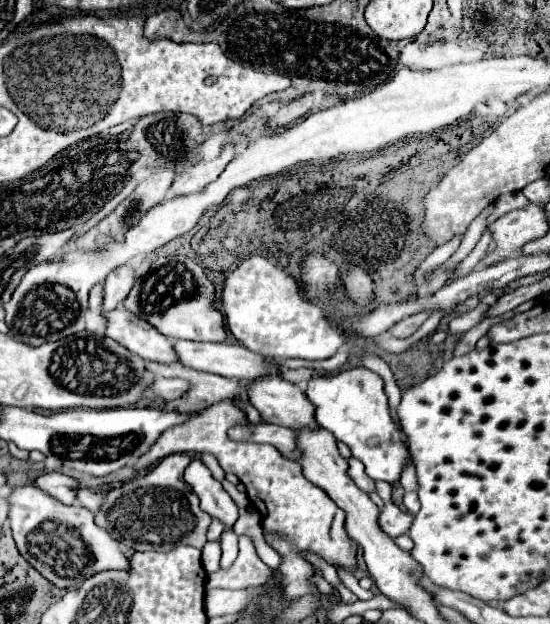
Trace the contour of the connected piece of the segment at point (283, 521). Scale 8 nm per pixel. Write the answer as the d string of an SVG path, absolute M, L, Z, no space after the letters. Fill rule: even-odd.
M214 403L200 415L192 417L188 423L162 433L152 449L136 461L134 469L142 471L172 453L212 453L226 473L234 473L244 483L250 505L254 505L254 509L262 513L266 541L284 557L284 563L278 571L282 573L284 595L290 601L316 591L308 583L308 577L314 575L316 569L310 563L304 563L304 559L298 557L298 551L314 551L330 565L356 569L358 545L348 537L344 529L344 511L322 489L312 485L302 475L302 469L296 461L284 459L284 455L280 455L280 451L274 451L272 445L232 441L226 433L236 423L246 423L246 415L234 403Z

